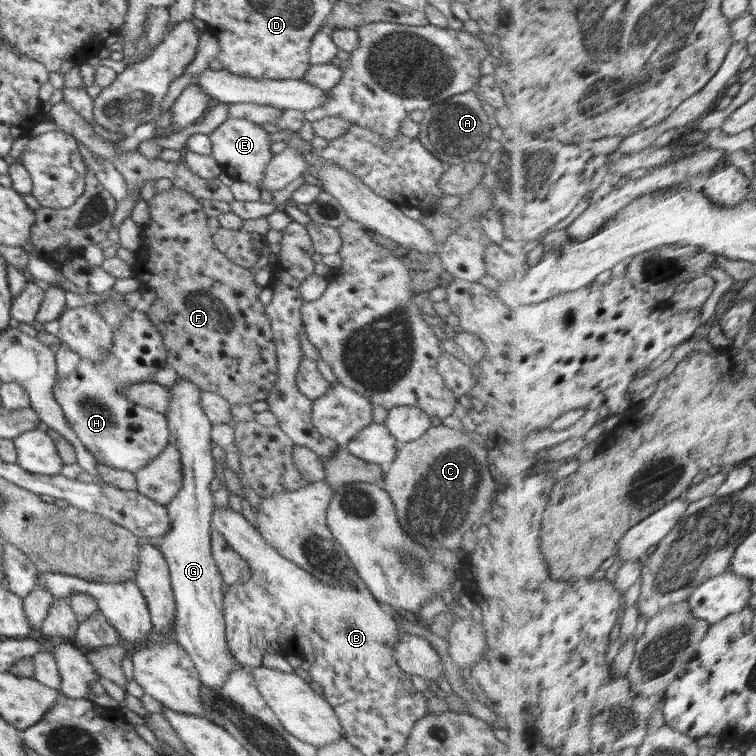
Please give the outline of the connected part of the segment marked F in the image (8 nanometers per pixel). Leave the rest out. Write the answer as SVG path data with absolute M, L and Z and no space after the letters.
M174 186L168 191L156 192L154 196L147 202L150 221L141 232L141 247L136 253L137 256L142 256L142 264L140 264L140 274L135 274L135 278L140 280L153 291L157 292L156 300L146 308L148 318L158 327L162 333L164 344L167 346L168 365L170 370L174 370L174 374L178 374L178 379L185 379L190 382L198 390L206 390L214 392L225 398L229 404L252 404L258 400L266 400L268 392L273 389L278 375L278 362L276 360L276 348L273 340L273 332L271 330L270 320L264 312L265 305L260 301L258 296L264 289L254 282L254 274L247 268L234 264L230 259L223 256L213 244L211 237L213 232L210 232L208 227L208 216L202 210L196 197L188 192L175 188Z

